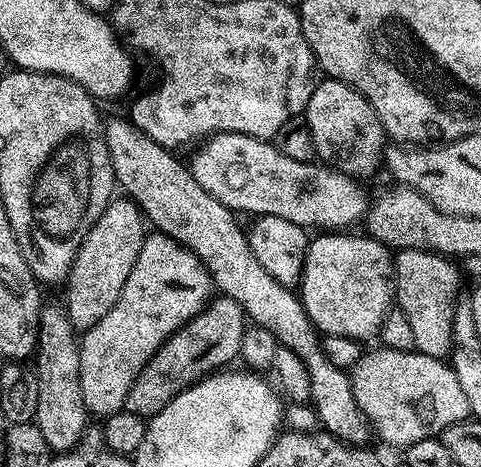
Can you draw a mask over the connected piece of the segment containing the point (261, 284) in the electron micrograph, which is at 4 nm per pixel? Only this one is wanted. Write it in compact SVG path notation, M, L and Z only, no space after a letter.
M114 118L105 123L104 129L106 131L106 143L108 144L108 152L110 153L110 159L112 160L112 168L114 169L114 181L119 187L122 186L125 193L128 195L130 201L135 202L137 206L140 207L142 213L146 215L146 221L157 233L166 234L172 240L176 240L184 248L188 248L199 260L204 264L204 268L210 273L210 281L212 283L213 289L217 291L219 295L231 298L236 300L236 304L242 306L242 311L246 314L247 319L253 325L260 326L262 328L268 328L268 332L272 332L272 336L276 336L279 346L286 346L292 352L296 352L296 356L300 356L300 360L304 364L304 368L308 368L308 376L312 380L312 392L310 393L310 402L314 410L318 413L318 418L322 421L322 426L327 435L331 438L338 439L339 442L345 442L347 446L351 448L362 448L367 445L366 441L369 438L372 438L372 427L369 422L367 422L364 415L362 415L362 410L357 404L357 398L354 395L354 383L352 381L351 375L347 371L340 369L336 364L332 362L330 357L326 354L325 345L320 341L320 331L312 324L312 320L308 316L306 309L302 307L302 299L291 287L280 284L280 280L274 279L272 276L268 276L268 268L264 268L260 264L260 260L256 260L256 256L252 256L252 248L250 247L250 240L247 234L247 231L242 230L241 226L236 224L233 220L233 210L229 210L224 204L220 204L220 200L216 200L208 192L204 192L204 188L200 188L200 184L196 180L193 169L189 165L186 166L177 158L175 151L173 149L161 146L156 144L156 140L152 140L148 136L144 136L144 132L137 130L131 123L125 118Z

